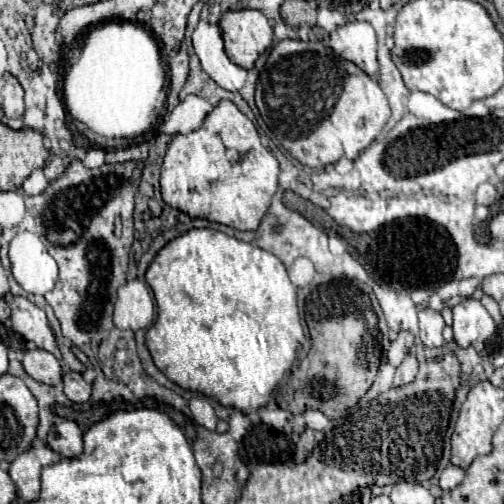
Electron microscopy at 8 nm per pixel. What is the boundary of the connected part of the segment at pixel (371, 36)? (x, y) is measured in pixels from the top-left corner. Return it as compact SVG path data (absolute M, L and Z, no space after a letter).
M346 22L330 32L328 46L344 60L354 62L368 76L378 74L376 62L376 32L368 22Z

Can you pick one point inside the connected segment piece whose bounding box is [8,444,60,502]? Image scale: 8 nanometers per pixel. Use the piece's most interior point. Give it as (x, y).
(25, 470)

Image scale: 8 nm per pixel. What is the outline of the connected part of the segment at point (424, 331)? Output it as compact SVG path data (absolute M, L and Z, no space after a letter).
M426 306L418 312L418 320L420 320L420 340L424 342L424 346L440 348L444 344L442 332L446 326L442 320L442 314Z

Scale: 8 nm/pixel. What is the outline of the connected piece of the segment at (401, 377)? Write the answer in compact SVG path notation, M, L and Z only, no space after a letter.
M408 354L406 360L400 364L400 368L396 370L396 378L394 378L394 386L404 386L410 380L406 378L414 378L414 374L418 372L418 358L414 354Z

